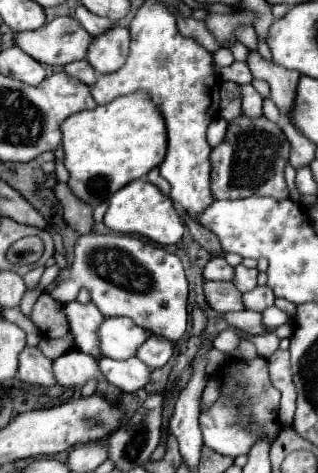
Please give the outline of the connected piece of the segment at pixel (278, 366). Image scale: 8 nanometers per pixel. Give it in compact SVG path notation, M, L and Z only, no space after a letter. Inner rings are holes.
M277 349L269 359L269 375L275 389L281 391L281 405L279 405L279 421L283 427L289 427L295 415L295 385L291 375L291 361L289 351Z

